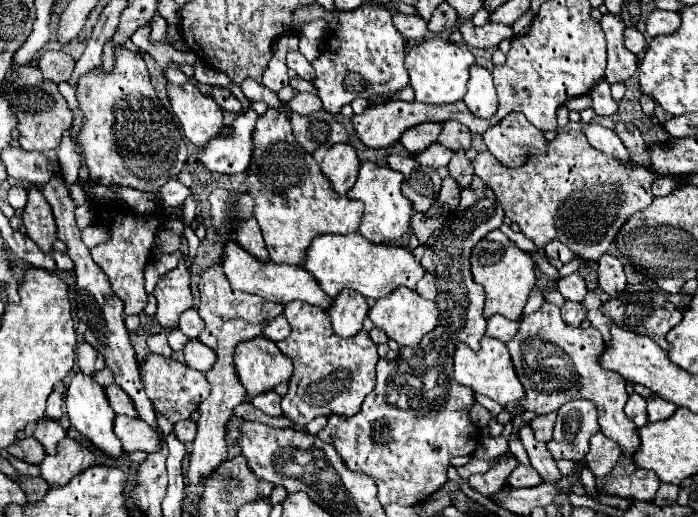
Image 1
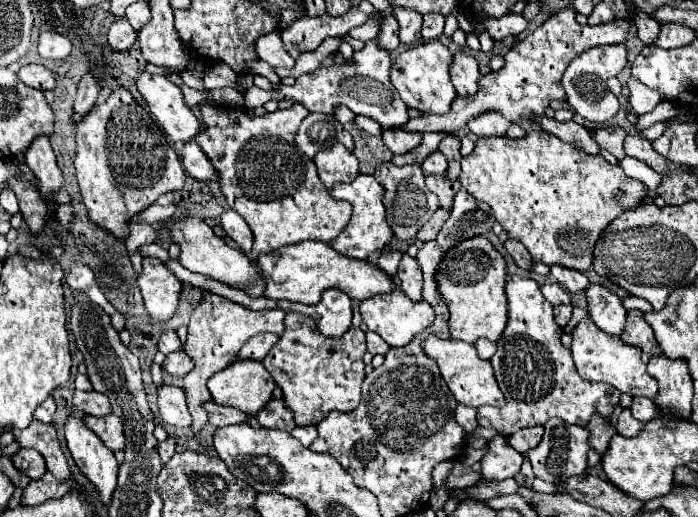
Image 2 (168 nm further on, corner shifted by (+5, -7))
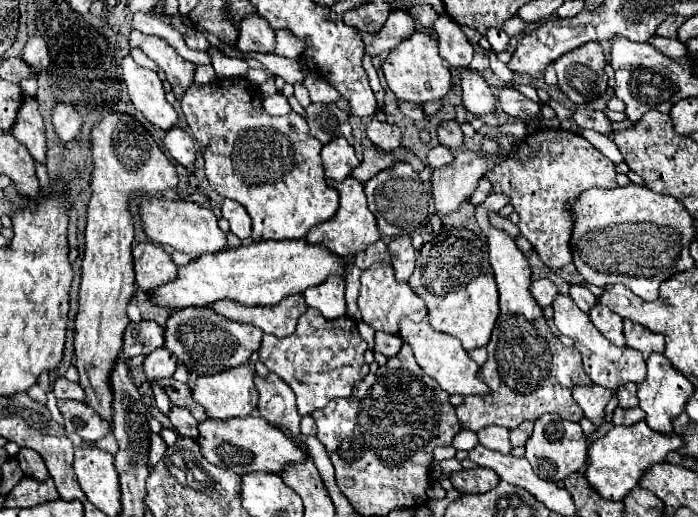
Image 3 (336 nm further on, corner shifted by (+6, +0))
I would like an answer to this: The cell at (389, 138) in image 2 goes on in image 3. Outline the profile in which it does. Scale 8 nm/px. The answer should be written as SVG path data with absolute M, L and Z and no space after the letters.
M373 118L373 120L369 122L369 126L367 126L367 136L369 136L369 140L371 140L377 148L381 148L381 150L385 150L385 152L391 152L391 150L395 150L395 148L401 146L403 132L401 132L401 128L395 126L395 124L379 122L377 118Z

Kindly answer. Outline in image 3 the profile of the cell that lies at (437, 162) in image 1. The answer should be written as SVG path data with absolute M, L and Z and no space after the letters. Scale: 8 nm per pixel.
M435 146L427 152L427 162L431 168L441 168L441 166L447 166L453 162L453 152L447 150L445 146Z

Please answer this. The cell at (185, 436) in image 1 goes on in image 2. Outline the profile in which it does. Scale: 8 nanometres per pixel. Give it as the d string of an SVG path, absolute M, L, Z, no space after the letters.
M168 437L166 441L158 443L158 455L160 455L160 461L162 461L162 463L168 463L168 461L172 459L172 455L176 453L174 449L176 449L176 441L174 441L174 437Z

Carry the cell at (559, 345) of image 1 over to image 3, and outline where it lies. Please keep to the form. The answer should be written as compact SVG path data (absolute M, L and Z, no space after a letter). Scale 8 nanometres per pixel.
M491 194L483 204L475 208L475 218L489 242L489 260L495 272L499 288L499 320L493 328L491 340L487 344L489 358L483 364L483 380L489 384L491 394L487 396L469 396L461 406L457 406L457 418L463 428L479 430L483 426L505 426L515 428L525 420L537 420L545 412L555 412L561 418L579 422L583 418L579 404L573 400L571 392L575 386L589 386L593 380L585 376L581 368L581 356L575 348L567 348L559 338L549 330L543 308L537 306L537 300L529 292L533 278L527 258L519 252L515 240L493 226L487 226L489 212L495 208L485 206L503 206L501 194Z

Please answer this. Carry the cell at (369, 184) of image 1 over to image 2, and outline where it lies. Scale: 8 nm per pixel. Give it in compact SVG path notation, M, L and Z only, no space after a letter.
M358 175L352 183L338 183L330 189L332 197L348 201L352 205L352 217L346 229L330 241L330 245L350 259L368 259L374 251L382 251L384 245L392 239L392 229L386 223L386 209L382 205L384 189L372 175Z

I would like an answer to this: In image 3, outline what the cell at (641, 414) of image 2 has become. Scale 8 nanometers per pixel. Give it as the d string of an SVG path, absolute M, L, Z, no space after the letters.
M623 384L617 390L617 396L619 396L619 406L621 408L633 408L633 406L639 404L639 400L637 400L637 384Z

